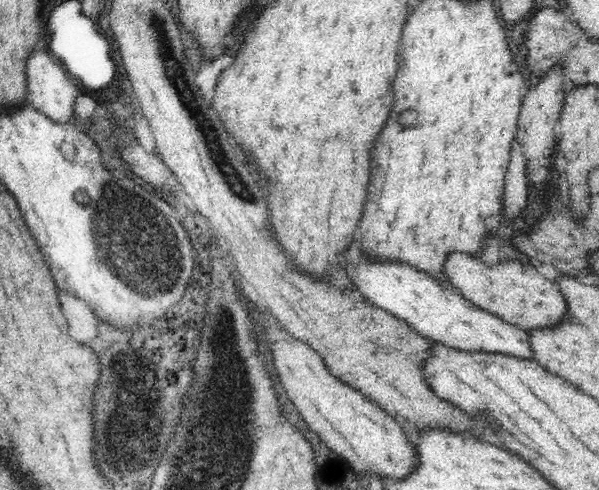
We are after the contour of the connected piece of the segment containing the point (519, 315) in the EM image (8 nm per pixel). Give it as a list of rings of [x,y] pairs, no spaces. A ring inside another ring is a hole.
[[[450,251],[445,258],[444,271],[449,283],[461,290],[466,300],[526,332],[554,328],[562,315],[568,314],[567,302],[557,283],[545,278],[530,264],[518,260],[490,264],[462,251]]]

